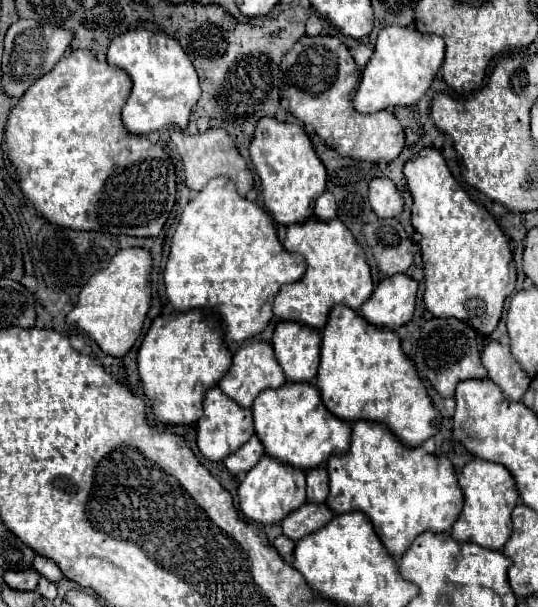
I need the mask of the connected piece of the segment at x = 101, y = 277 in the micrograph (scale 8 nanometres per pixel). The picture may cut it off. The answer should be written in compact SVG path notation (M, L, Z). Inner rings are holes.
M129 247L121 249L107 269L95 273L87 285L79 293L79 301L75 309L67 315L67 323L71 327L83 329L99 347L103 353L113 357L123 357L143 329L143 319L151 307L151 287L149 287L149 275L153 269L151 253L143 247Z

